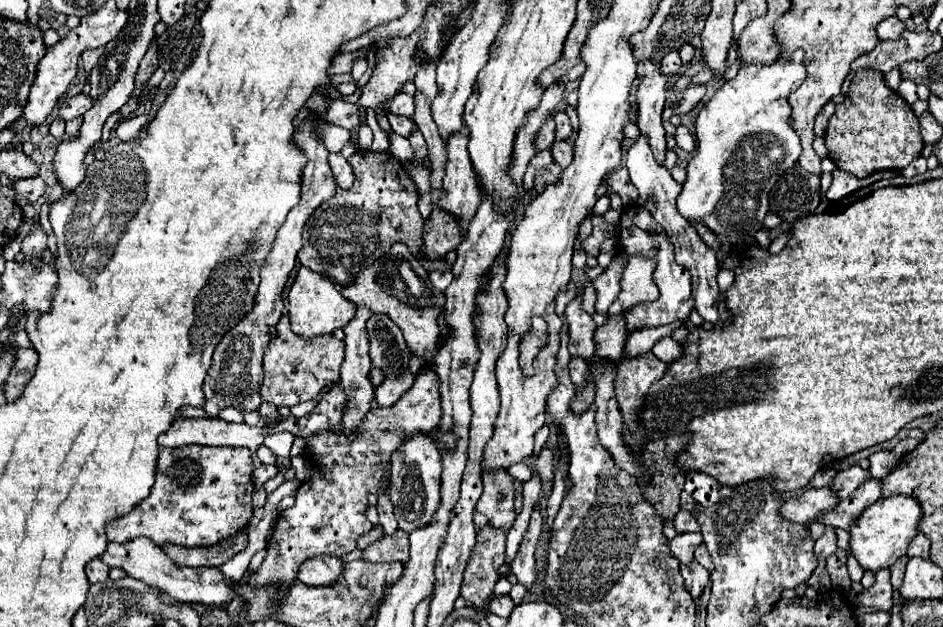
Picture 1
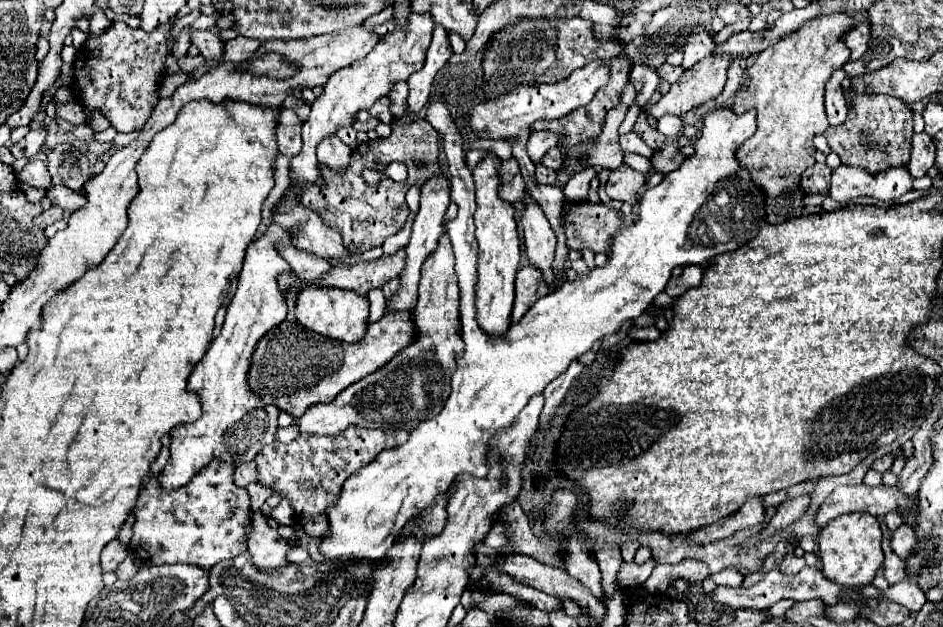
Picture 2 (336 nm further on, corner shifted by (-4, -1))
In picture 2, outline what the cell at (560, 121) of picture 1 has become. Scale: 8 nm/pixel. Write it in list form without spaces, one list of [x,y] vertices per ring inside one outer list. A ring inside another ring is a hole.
[[[551,131],[531,133],[529,143],[527,143],[527,151],[529,151],[531,161],[533,161],[533,163],[539,163],[541,157],[543,157],[551,147],[557,147],[557,143],[559,143],[557,133],[551,133]]]

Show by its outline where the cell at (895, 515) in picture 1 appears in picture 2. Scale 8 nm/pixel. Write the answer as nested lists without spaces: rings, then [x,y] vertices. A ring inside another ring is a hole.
[[[849,513],[841,515],[829,525],[825,525],[817,537],[819,541],[819,557],[823,565],[823,575],[829,581],[835,581],[843,587],[863,587],[869,585],[883,565],[883,551],[881,551],[881,527],[877,519],[869,513]]]

